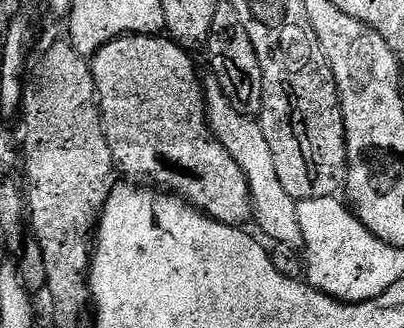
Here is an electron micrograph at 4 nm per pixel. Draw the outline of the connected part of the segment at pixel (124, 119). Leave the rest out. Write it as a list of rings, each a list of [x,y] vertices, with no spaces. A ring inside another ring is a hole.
[[[165,35],[116,37],[93,54],[93,78],[97,99],[101,102],[101,122],[111,147],[113,164],[125,176],[122,178],[137,183],[152,183],[162,191],[182,197],[219,223],[248,226],[253,221],[253,196],[249,194],[249,184],[231,151],[223,147],[209,127],[203,81],[197,78],[197,69],[188,56],[192,57]]]

